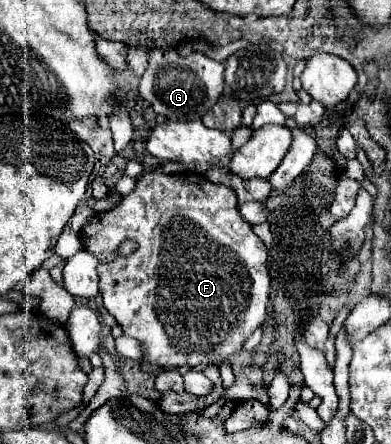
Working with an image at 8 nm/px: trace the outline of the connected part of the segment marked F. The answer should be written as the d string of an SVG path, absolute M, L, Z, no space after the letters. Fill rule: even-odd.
M156 168L152 172L146 172L144 176L140 176L136 180L136 188L124 196L112 210L108 212L100 212L96 214L80 232L80 238L86 246L86 250L90 250L94 256L100 258L100 266L98 266L98 274L100 274L100 294L104 300L106 310L116 318L116 322L122 326L126 336L132 336L136 340L140 340L144 344L144 362L152 364L152 366L162 366L162 368L194 368L194 366L206 366L206 364L220 364L222 360L226 360L228 356L232 356L234 352L238 352L242 348L242 344L246 342L246 338L258 328L262 326L264 318L266 318L266 310L268 310L268 292L270 292L270 274L268 274L268 250L262 244L262 240L252 232L252 226L242 220L242 216L238 214L238 202L236 202L236 194L234 190L220 186L220 184L212 184L208 182L204 176L196 176L190 172L182 172L182 174L164 174L162 168ZM126 240L134 240L138 244L138 248L130 254L130 256L118 256L116 248Z

